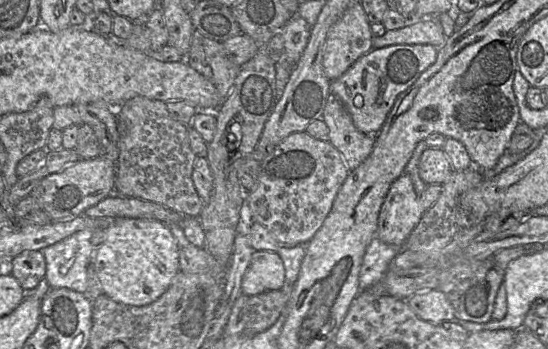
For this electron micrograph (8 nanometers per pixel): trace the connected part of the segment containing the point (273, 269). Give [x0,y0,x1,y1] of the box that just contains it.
[241,251,285,296]

